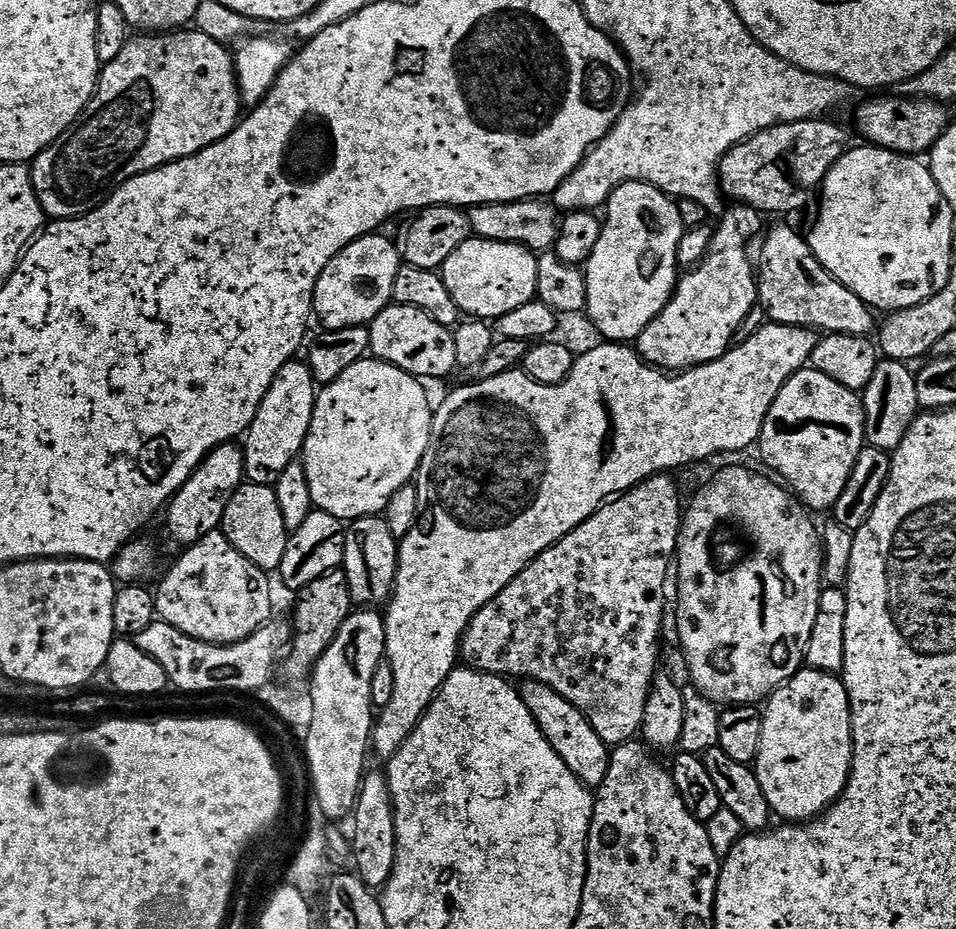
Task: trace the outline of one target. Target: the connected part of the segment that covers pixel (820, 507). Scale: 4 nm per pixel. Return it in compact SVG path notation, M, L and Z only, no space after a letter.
M810 366L805 367L795 372L782 386L778 398L774 398L758 443L762 458L791 489L796 499L813 513L827 513L838 502L842 490L846 490L846 482L850 482L850 470L854 470L858 454L866 447L863 399L846 386L838 386L834 378L826 378L826 374L818 374Z

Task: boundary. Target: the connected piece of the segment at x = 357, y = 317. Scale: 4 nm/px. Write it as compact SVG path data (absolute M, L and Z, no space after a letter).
M384 234L363 236L346 246L322 270L312 291L312 311L320 319L324 330L342 330L371 325L372 319L393 303L394 278L402 266L400 249L395 239L387 240Z

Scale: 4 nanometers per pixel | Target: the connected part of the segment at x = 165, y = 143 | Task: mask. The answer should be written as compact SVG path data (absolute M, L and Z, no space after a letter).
M169 30L163 34L140 34L137 38L129 39L127 46L109 64L103 65L99 80L96 81L96 92L92 101L84 108L84 112L68 131L62 133L52 145L36 155L31 161L32 181L34 190L38 194L38 202L42 206L45 217L52 220L73 220L75 216L84 216L99 204L105 204L109 196L121 188L126 181L135 176L141 176L155 168L161 168L167 164L173 164L175 160L185 160L187 156L196 156L204 148L211 144L217 144L222 138L226 138L235 130L236 125L242 119L242 101L240 98L240 87L236 81L236 62L231 51L225 45L214 42L214 38L206 38L206 34L195 30Z

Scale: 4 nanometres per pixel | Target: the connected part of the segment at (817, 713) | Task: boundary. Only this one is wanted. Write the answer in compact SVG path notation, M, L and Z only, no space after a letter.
M801 667L768 697L762 715L762 742L754 761L754 771L769 808L784 822L816 819L842 795L852 773L852 711L843 679L830 672Z

